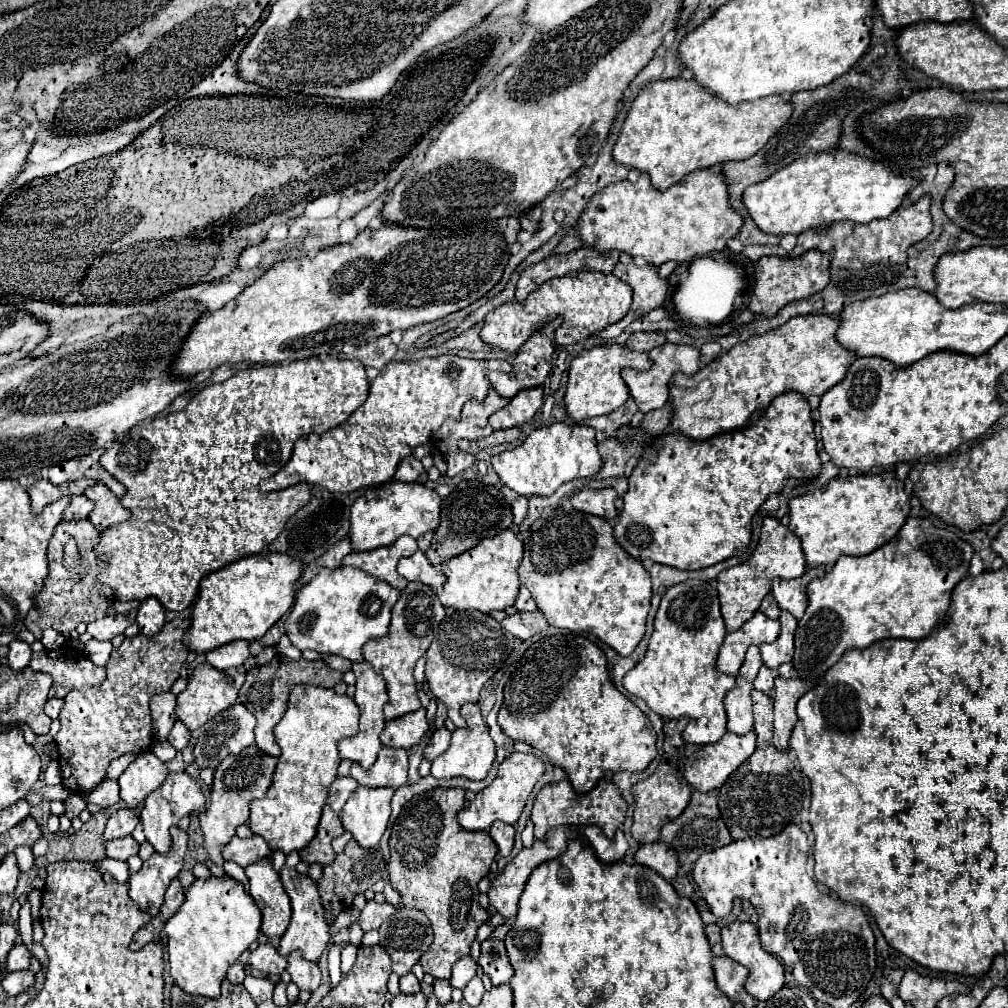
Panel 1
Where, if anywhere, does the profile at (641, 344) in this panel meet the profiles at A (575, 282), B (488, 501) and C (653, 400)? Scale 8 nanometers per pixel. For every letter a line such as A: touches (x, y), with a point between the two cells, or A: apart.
A: apart
B: apart
C: touches (657, 346)

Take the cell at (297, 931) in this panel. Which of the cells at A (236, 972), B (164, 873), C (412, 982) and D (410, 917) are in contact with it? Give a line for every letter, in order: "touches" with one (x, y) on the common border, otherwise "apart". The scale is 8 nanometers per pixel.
A: apart
B: apart
C: apart
D: apart

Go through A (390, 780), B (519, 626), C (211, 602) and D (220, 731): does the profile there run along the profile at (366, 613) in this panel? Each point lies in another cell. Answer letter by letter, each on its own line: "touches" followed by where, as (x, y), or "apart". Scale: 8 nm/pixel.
A: apart
B: apart
C: touches (294, 599)
D: apart

